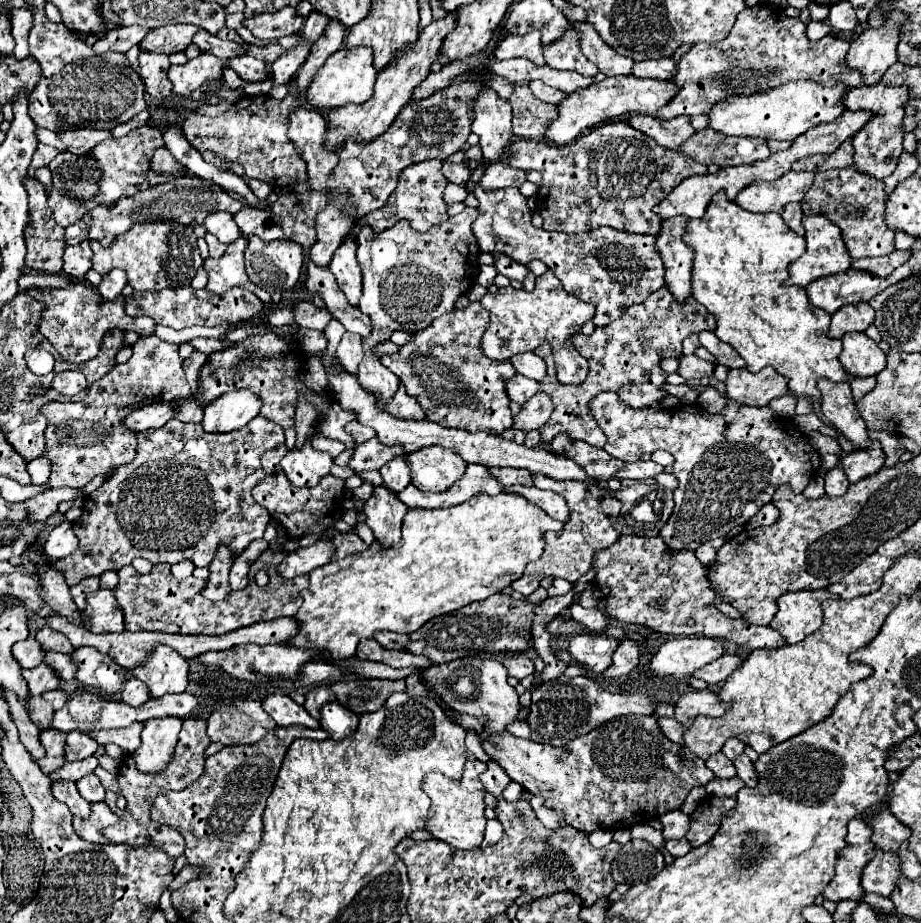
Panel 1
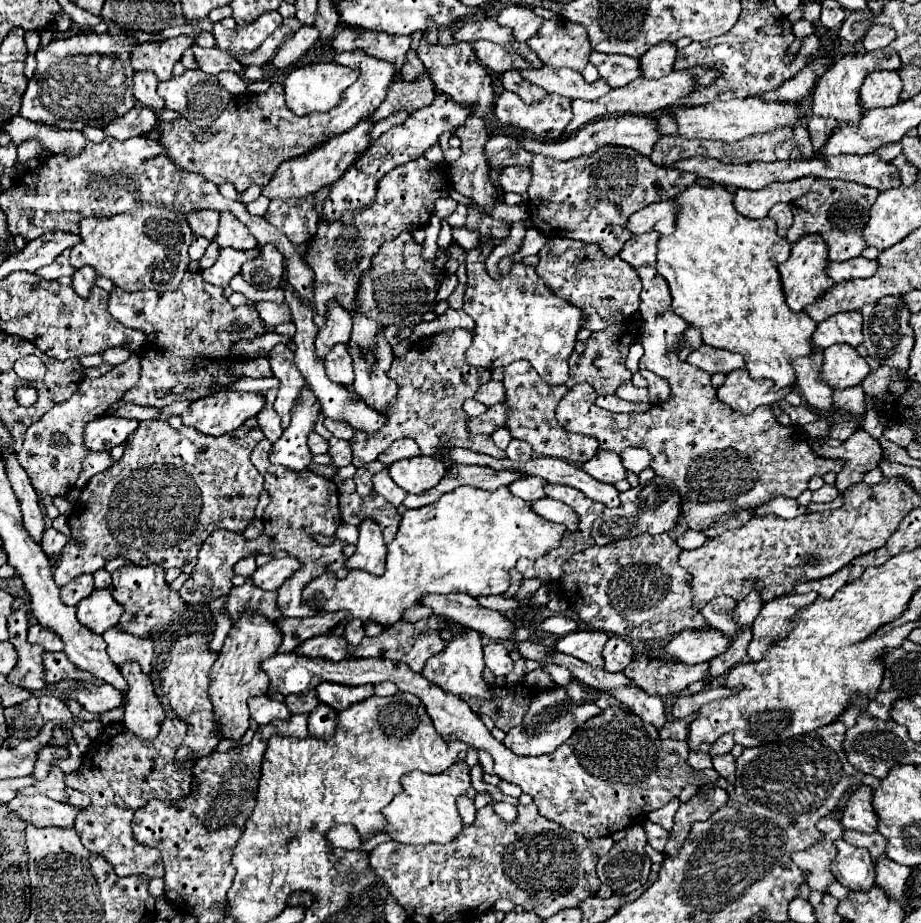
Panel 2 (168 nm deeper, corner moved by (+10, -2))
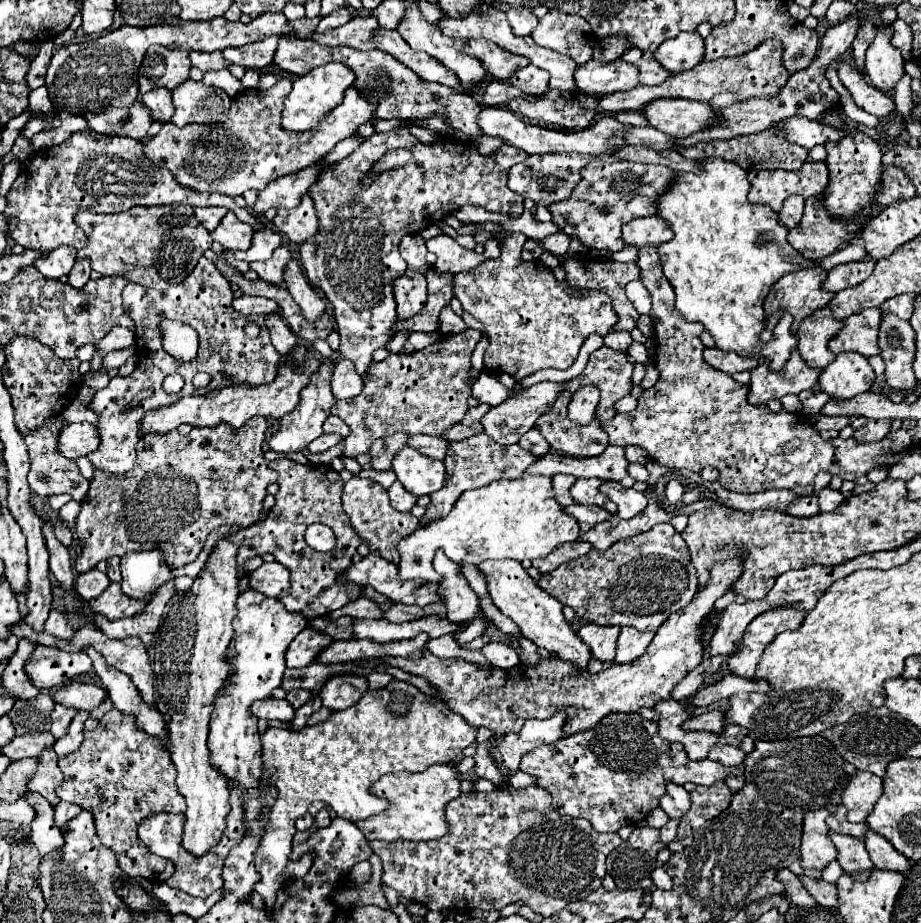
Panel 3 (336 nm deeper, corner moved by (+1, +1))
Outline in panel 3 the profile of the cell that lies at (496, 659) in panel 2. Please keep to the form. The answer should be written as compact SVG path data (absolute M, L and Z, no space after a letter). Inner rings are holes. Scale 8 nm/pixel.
M492 641L492 643L484 645L480 649L480 653L486 657L486 661L492 667L500 667L500 669L510 669L510 667L518 665L518 661L520 661L518 653L510 645L506 645L502 641Z

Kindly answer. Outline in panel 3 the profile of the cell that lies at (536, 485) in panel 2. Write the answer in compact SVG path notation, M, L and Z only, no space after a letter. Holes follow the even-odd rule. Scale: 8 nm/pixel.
M554 475L552 477L552 489L554 489L554 493L556 493L556 501L560 503L560 505L572 505L574 503L574 499L572 499L572 495L570 495L570 487L574 485L574 477L570 477L570 475Z

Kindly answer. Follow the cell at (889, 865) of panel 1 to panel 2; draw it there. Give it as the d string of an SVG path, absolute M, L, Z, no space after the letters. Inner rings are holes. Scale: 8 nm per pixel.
M845 840L835 842L837 858L833 860L831 868L839 884L853 892L867 892L875 884L875 862L869 856L867 848L851 846Z

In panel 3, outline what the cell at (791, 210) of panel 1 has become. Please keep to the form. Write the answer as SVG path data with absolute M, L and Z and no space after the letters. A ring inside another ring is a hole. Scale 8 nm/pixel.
M800 195L788 197L788 199L784 201L782 211L778 213L778 215L780 215L780 223L782 223L784 227L788 227L788 229L796 227L798 221L800 221L800 217L802 217L802 209L804 209L804 197L800 197Z

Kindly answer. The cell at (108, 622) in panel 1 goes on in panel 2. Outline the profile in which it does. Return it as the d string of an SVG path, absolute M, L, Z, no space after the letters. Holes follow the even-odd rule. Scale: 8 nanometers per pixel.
M95 590L77 604L77 620L95 634L103 634L113 628L119 622L121 612L121 604L113 600L109 590Z

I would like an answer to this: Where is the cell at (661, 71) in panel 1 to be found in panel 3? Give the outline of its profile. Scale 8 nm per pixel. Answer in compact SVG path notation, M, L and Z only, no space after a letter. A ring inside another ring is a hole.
M696 31L680 33L674 39L666 39L654 51L654 57L672 73L682 71L684 67L692 69L704 59L704 39Z

